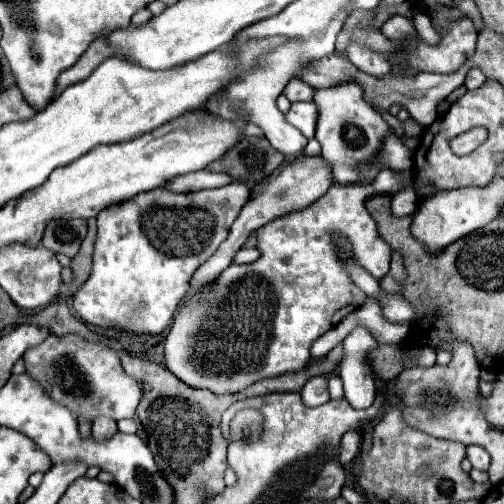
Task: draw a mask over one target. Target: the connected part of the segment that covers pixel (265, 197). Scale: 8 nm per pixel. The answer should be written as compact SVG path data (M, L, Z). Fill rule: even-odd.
M301 156L301 158L293 160L273 182L269 182L255 198L251 198L251 200L243 206L243 210L239 212L237 220L235 220L233 226L231 226L231 232L229 232L227 240L225 240L225 242L217 248L217 252L215 252L203 266L199 266L197 272L193 274L191 282L189 282L191 290L199 290L199 288L203 288L205 284L211 284L211 282L231 264L235 252L243 246L243 242L247 240L247 236L249 236L251 232L255 232L257 228L261 228L261 226L267 224L269 220L279 218L281 214L301 210L301 208L309 206L311 202L315 202L317 198L321 198L321 196L329 190L329 186L333 184L331 178L333 178L333 166L331 166L327 160L323 160L321 156Z

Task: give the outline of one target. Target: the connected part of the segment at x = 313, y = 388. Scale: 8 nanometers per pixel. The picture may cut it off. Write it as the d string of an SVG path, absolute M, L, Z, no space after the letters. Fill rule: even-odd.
M315 376L315 378L307 380L305 386L301 388L301 398L303 398L303 404L309 406L309 408L325 404L329 400L329 396L327 396L327 378L325 376Z

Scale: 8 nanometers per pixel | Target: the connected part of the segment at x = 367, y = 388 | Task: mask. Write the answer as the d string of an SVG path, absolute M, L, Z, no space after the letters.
M357 326L345 340L345 358L341 360L341 372L345 384L345 398L347 402L361 410L369 408L375 400L375 382L371 366L367 364L367 352L375 348L375 338L365 326Z

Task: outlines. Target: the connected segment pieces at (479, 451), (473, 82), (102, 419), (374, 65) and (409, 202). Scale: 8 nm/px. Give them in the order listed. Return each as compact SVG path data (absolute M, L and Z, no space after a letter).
M467 446L467 458L471 460L473 468L483 470L483 472L487 472L487 468L491 464L491 458L489 458L487 450L481 448L481 446Z
M478 68L471 69L464 81L464 85L468 90L475 90L483 85L487 77Z
M97 416L97 418L93 420L91 432L93 432L93 436L99 438L99 440L101 440L101 438L107 438L107 436L111 436L111 434L117 432L117 422L115 422L113 418L109 418L109 416Z
M357 42L349 44L347 56L365 74L371 74L371 76L381 78L381 76L385 76L385 74L391 72L391 64L385 60L385 56L381 56L379 52L373 52L371 48L359 46Z
M405 184L401 190L391 194L391 214L393 216L403 218L403 216L413 214L415 210L417 210L417 196L409 184Z

